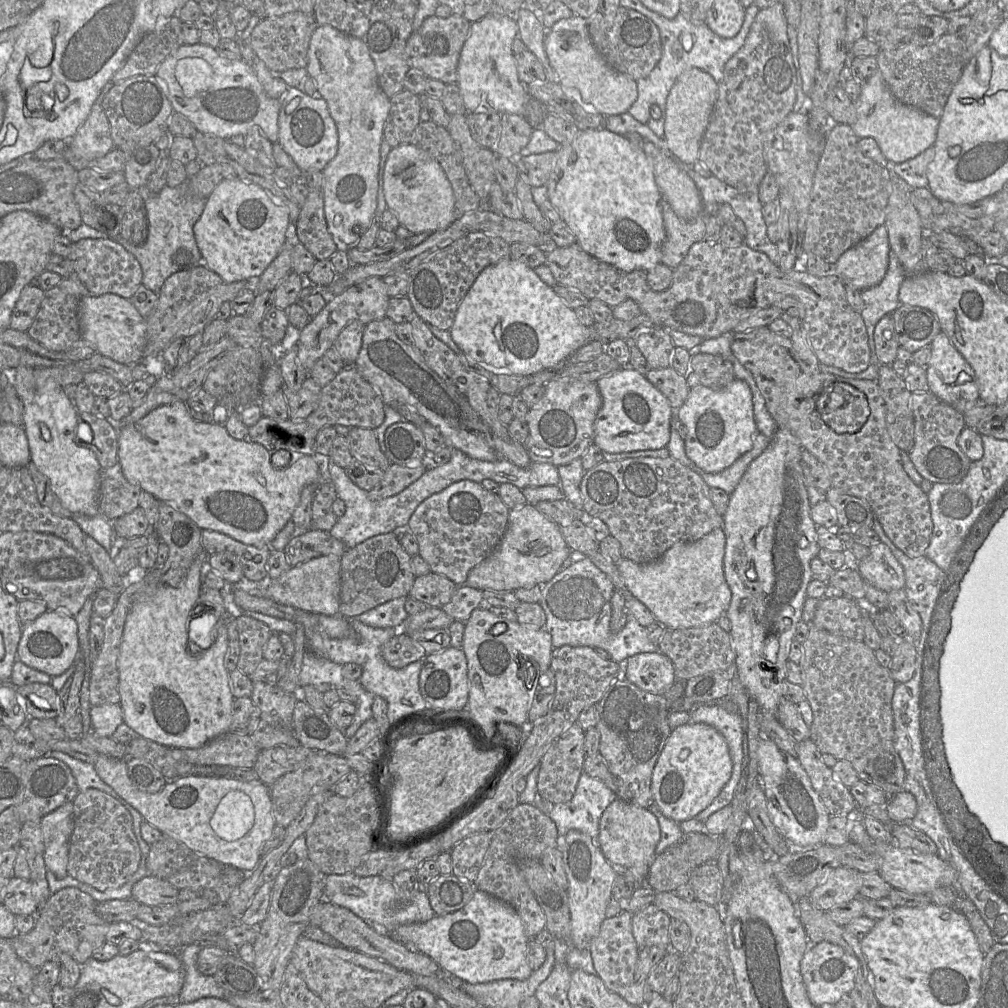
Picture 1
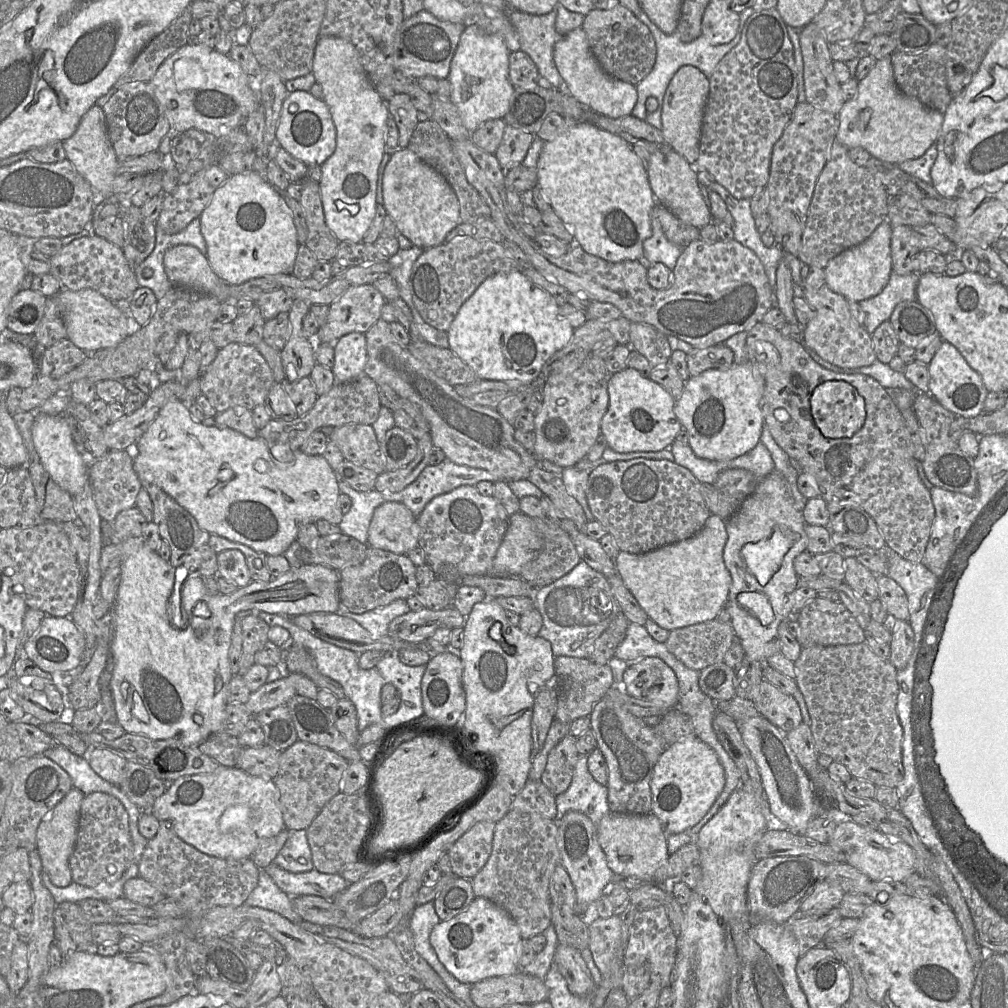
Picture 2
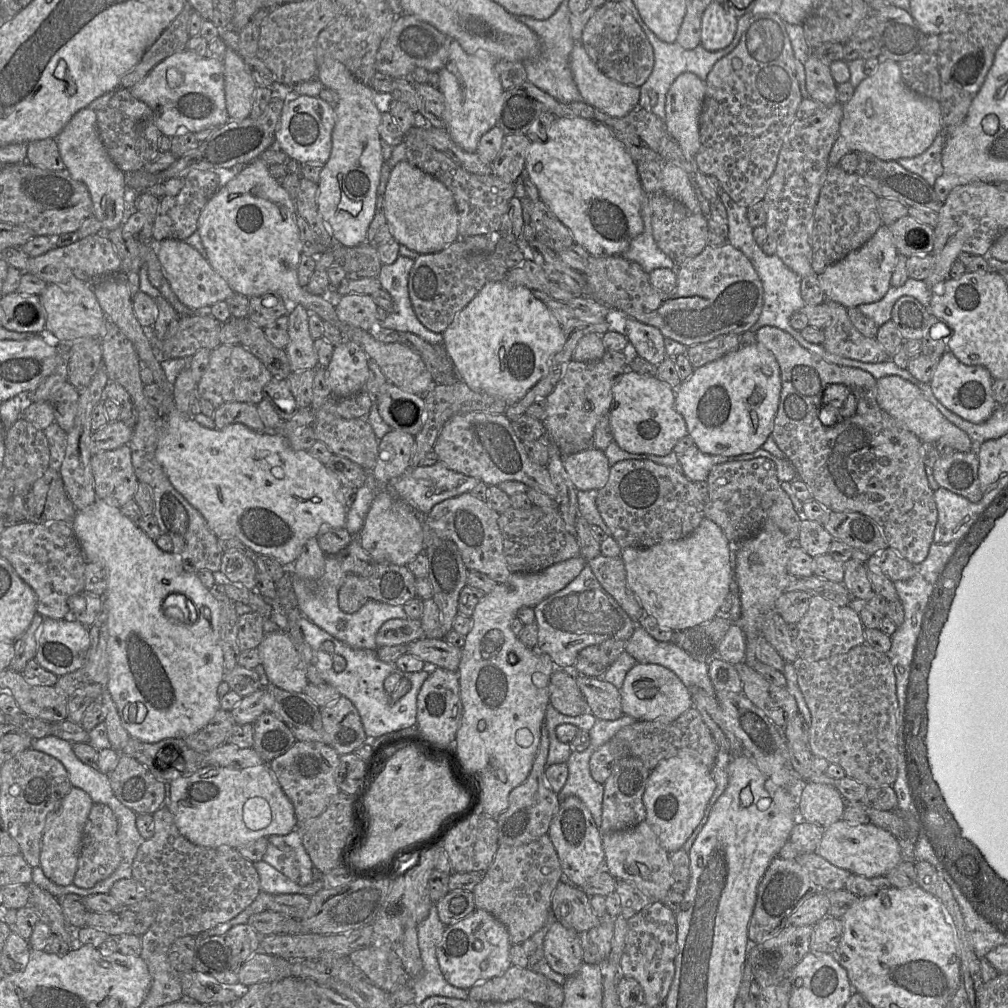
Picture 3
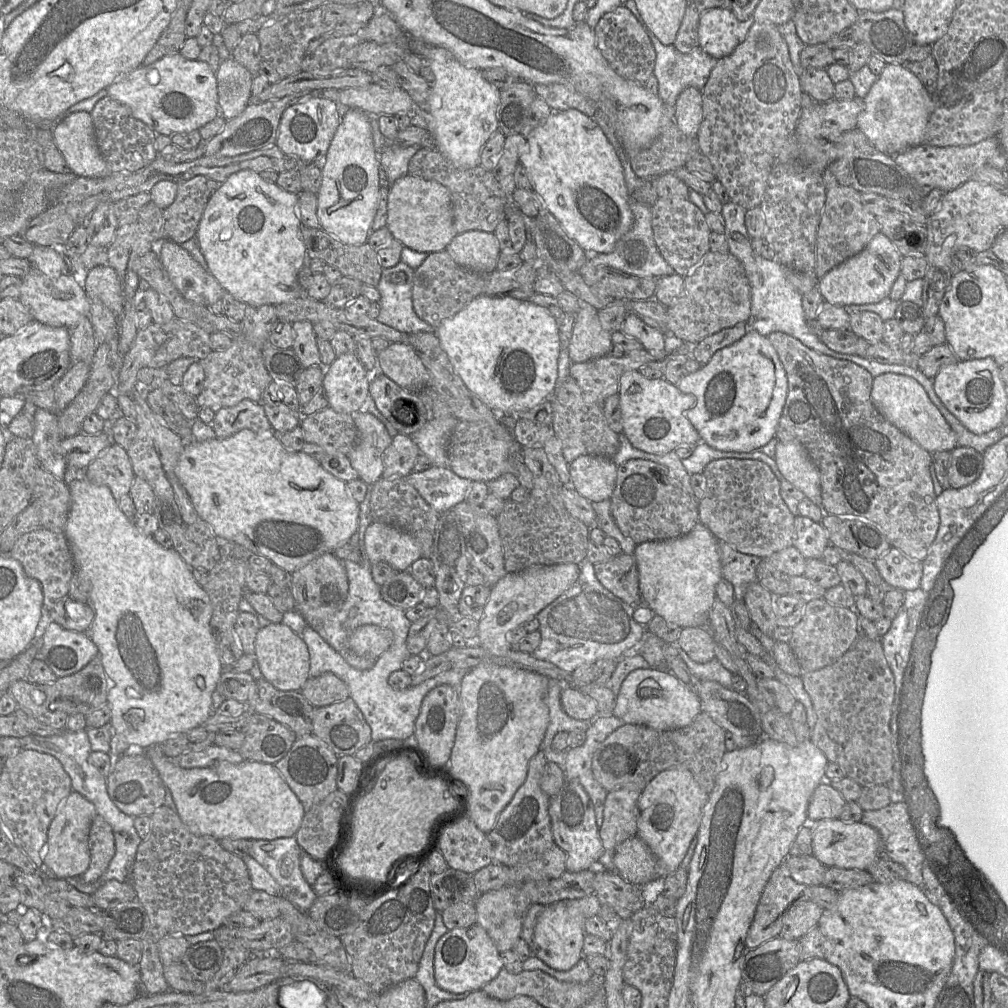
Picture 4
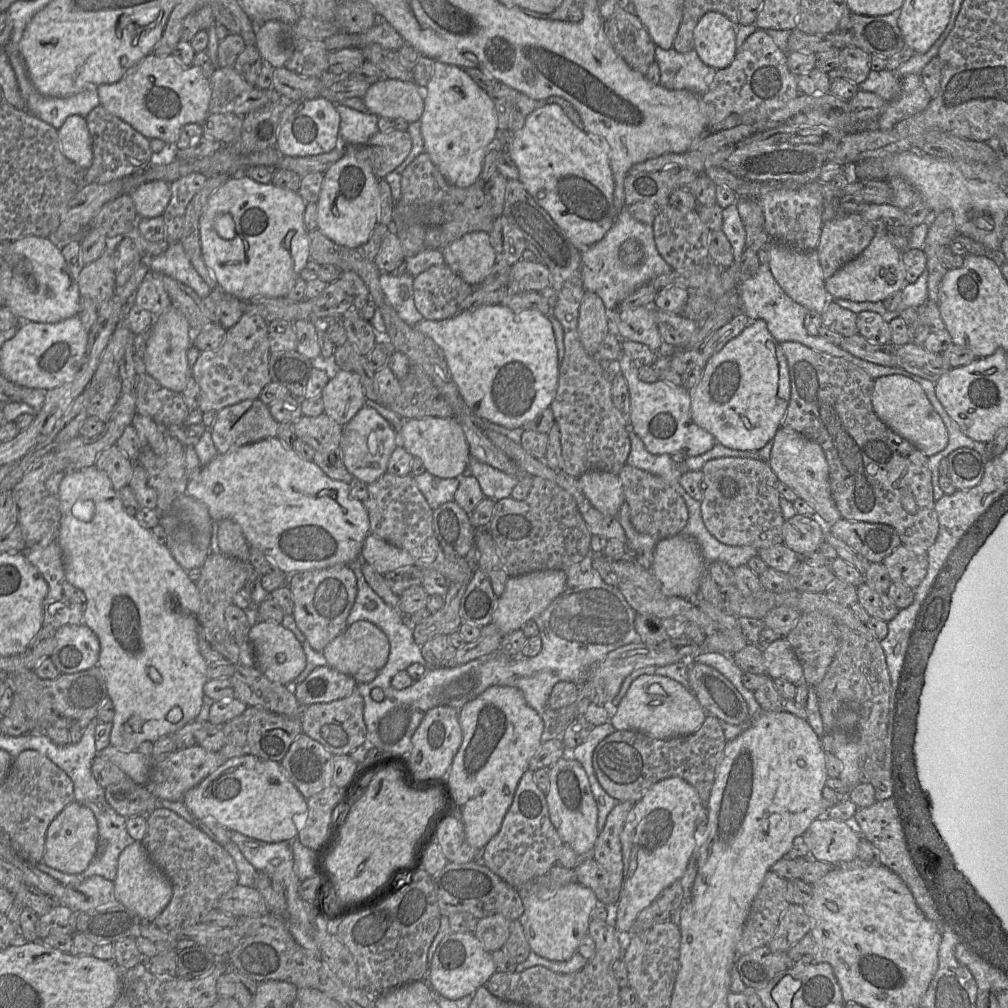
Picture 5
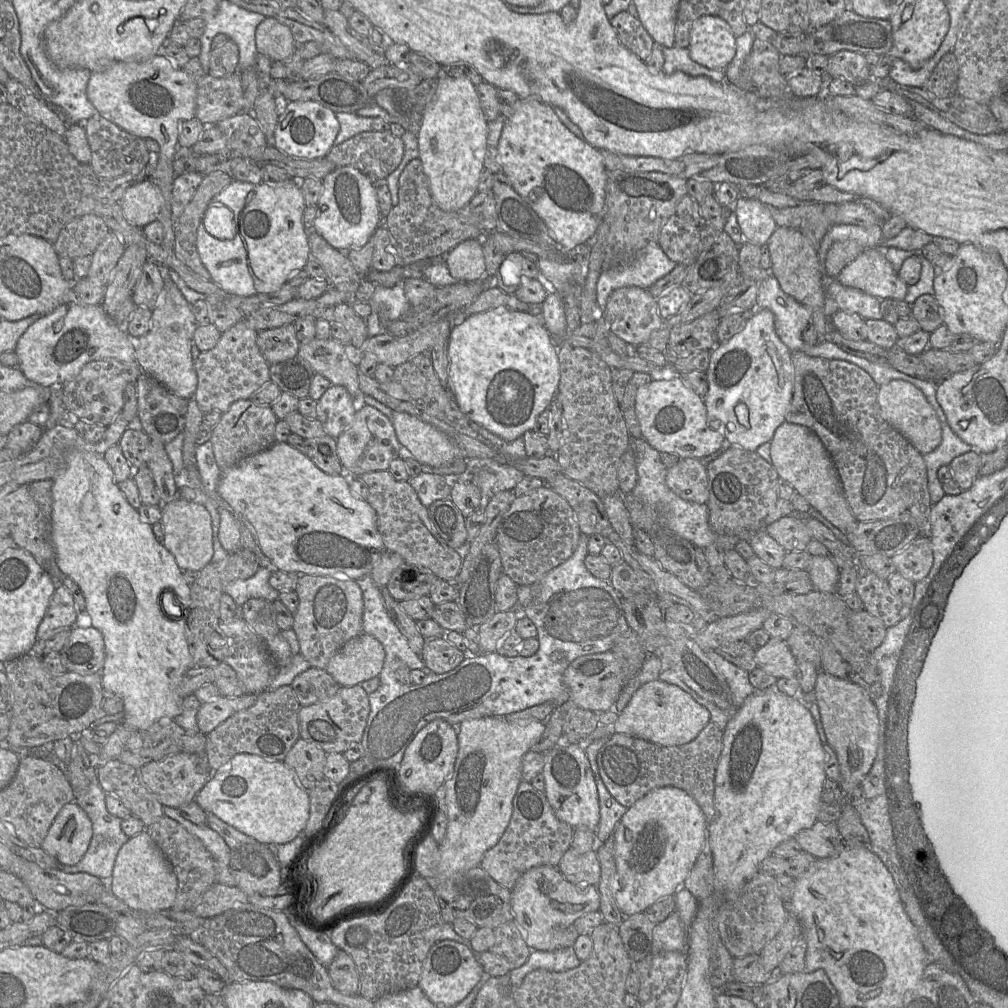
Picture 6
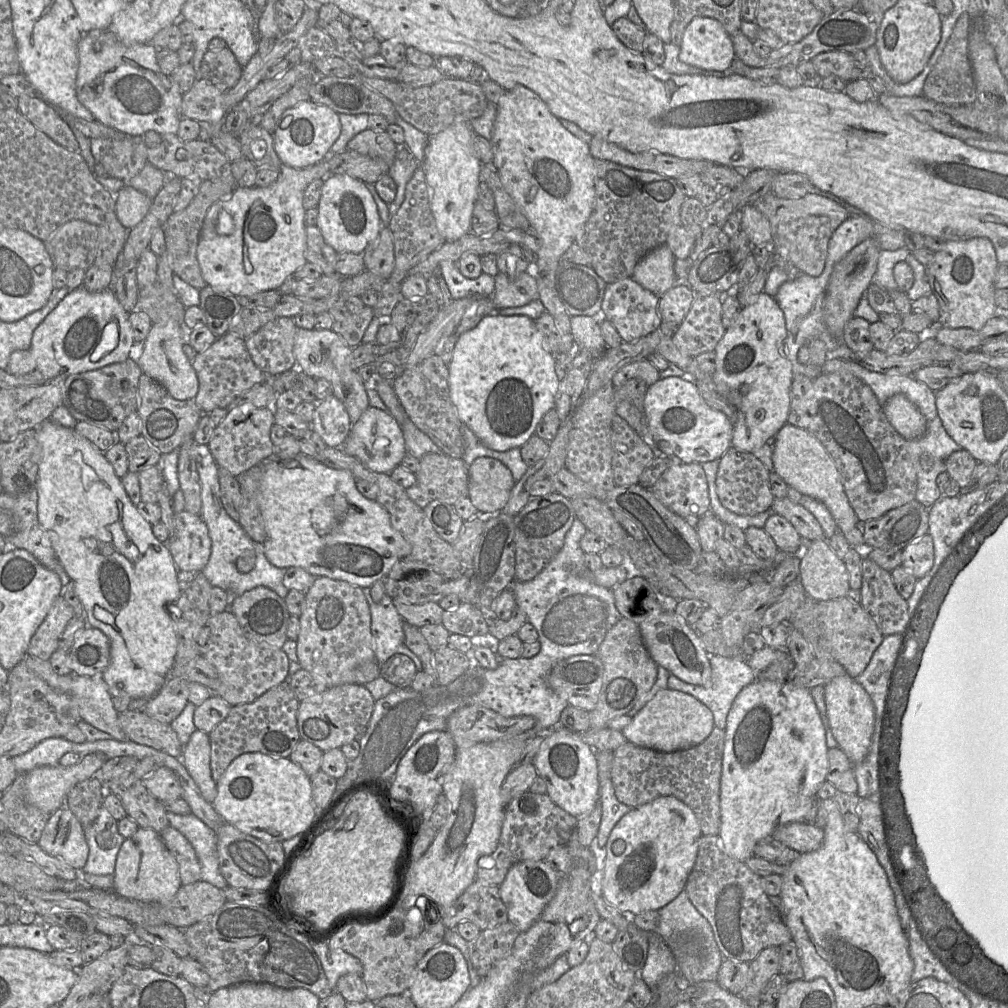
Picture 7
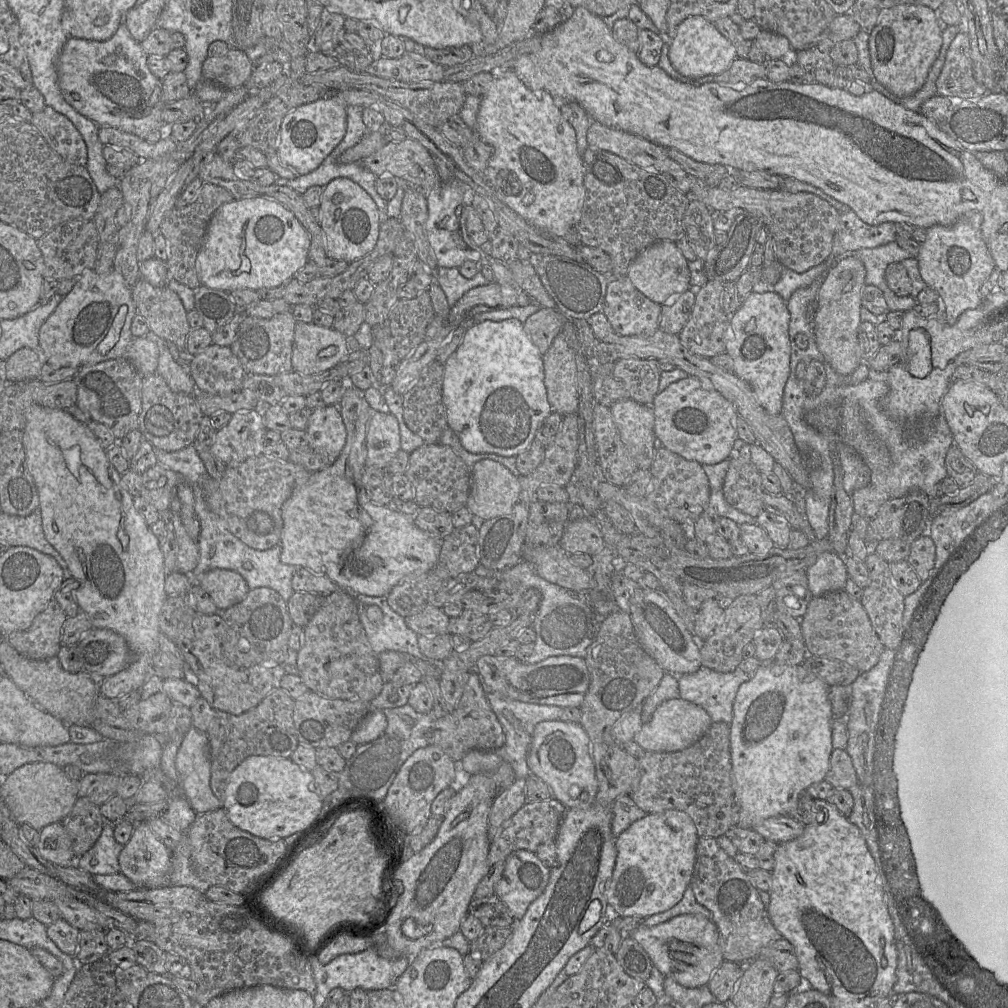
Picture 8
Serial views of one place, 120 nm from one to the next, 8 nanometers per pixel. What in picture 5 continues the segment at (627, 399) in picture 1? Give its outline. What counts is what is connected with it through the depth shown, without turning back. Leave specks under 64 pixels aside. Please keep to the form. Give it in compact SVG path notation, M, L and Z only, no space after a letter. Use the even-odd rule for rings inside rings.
M622 350L618 362L630 396L630 424L648 452L652 454L681 452L686 457L692 457L702 455L713 448L716 444L715 437L692 420L688 389L661 379L651 383L641 381L636 363Z

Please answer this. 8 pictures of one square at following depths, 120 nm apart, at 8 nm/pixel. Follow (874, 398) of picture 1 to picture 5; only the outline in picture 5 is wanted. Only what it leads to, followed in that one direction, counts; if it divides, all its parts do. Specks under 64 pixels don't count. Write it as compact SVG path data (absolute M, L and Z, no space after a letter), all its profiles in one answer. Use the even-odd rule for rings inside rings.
M785 341L780 345L787 358L791 384L789 405L780 427L790 428L822 447L829 465L832 498L842 518L887 524L898 534L902 545L927 551L939 531L929 457L878 418L872 407L875 379L844 358L811 349L795 341ZM904 488L909 488L915 498L914 512L908 512L902 506L901 492Z

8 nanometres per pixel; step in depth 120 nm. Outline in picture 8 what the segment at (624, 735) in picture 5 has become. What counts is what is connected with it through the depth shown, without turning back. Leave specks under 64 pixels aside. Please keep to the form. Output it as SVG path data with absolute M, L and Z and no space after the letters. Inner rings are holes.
M712 723L708 731L692 746L677 752L646 751L638 759L640 780L628 795L645 813L660 813L666 810L680 810L692 819L699 837L718 838L737 826L740 807L735 797L730 753L730 724Z

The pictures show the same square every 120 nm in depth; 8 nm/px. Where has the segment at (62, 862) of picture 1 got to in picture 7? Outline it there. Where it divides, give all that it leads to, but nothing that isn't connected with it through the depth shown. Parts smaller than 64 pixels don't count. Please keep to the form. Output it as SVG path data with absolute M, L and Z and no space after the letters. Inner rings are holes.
M65 806L50 815L38 845L76 871L80 871L87 862L89 847L83 827Z

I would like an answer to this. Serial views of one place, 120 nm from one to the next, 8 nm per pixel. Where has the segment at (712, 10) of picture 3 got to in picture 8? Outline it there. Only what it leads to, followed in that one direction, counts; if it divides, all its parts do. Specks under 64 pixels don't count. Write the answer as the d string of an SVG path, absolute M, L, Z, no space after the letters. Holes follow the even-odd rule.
M690 16L680 23L676 36L669 43L668 56L678 73L692 78L719 75L738 58L735 47L718 31L715 23L702 16Z

